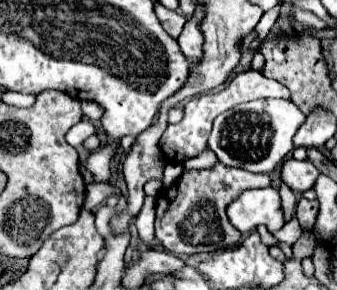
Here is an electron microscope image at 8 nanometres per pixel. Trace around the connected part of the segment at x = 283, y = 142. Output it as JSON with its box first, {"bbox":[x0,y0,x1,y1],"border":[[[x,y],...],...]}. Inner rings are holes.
{"bbox":[209,100,305,172],"border":[[[253,100],[237,104],[215,118],[209,148],[227,166],[247,172],[271,172],[293,150],[291,140],[303,124],[303,118],[305,114],[291,100]]]}

